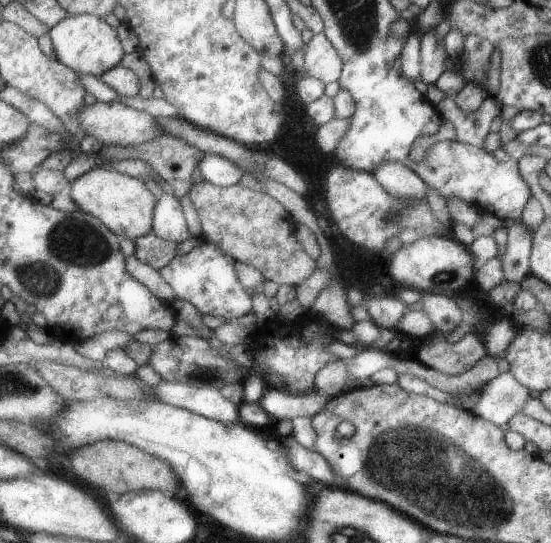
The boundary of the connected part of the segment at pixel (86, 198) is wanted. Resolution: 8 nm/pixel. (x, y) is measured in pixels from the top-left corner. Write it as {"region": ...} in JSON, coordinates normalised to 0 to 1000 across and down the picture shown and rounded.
{"region":[[[174,308],[131,335],[125,355],[145,385],[183,401],[225,440],[247,442],[278,427],[287,365],[258,330],[200,308]]]}

